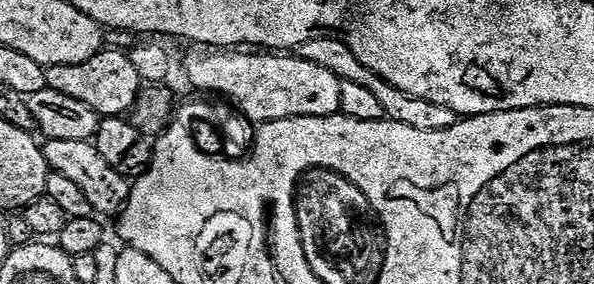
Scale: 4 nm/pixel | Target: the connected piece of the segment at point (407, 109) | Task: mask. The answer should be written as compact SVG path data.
M320 37L315 40L315 45L318 53L318 55L316 54L316 61L332 73L336 73L338 78L347 84L355 83L356 86L363 87L382 106L383 113L381 112L381 114L389 122L403 123L412 129L424 129L425 131L443 131L460 122L460 117L455 111L442 105L436 105L432 101L424 101L411 95L405 95L403 91L396 89L376 73L372 73L372 69L363 65L356 57L356 53L352 53L350 46L342 42L341 38Z

